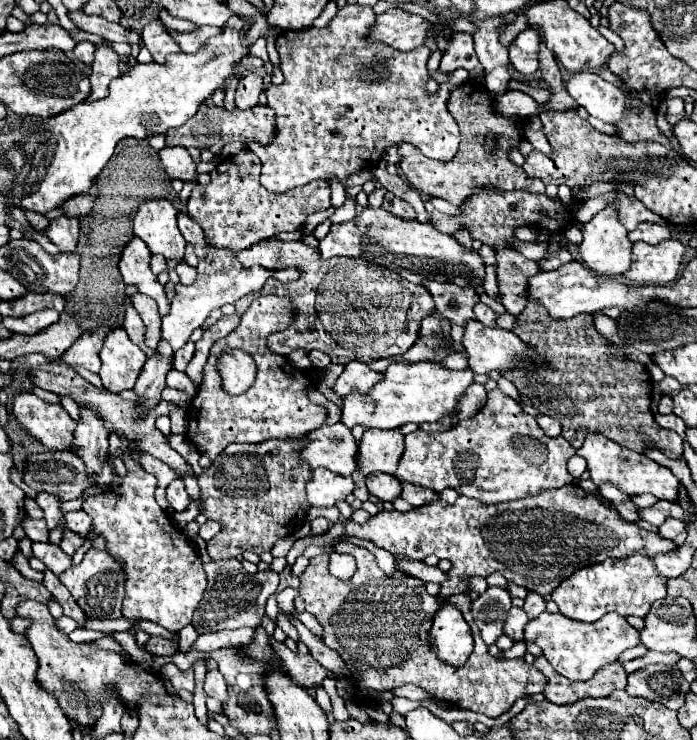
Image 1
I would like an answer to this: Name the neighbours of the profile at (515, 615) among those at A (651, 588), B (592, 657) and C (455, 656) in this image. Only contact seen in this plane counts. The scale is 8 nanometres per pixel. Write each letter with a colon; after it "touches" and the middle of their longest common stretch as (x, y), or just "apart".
A: apart
B: touches (524, 631)
C: apart

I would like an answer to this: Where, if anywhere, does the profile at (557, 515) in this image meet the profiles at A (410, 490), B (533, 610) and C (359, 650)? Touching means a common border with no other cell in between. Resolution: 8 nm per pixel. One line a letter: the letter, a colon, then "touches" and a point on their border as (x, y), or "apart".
A: touches (426, 503)
B: touches (536, 592)
C: touches (456, 594)

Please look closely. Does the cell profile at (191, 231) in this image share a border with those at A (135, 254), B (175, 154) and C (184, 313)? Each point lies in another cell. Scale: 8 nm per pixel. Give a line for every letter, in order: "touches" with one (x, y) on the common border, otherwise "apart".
A: apart
B: apart
C: touches (206, 253)

